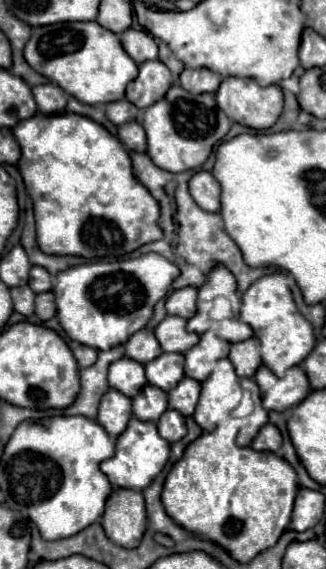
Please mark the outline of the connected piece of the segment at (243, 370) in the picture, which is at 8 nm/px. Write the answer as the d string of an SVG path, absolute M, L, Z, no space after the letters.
M251 337L241 343L231 345L229 361L233 363L239 377L253 377L255 371L261 367L261 353L259 353L259 339Z

